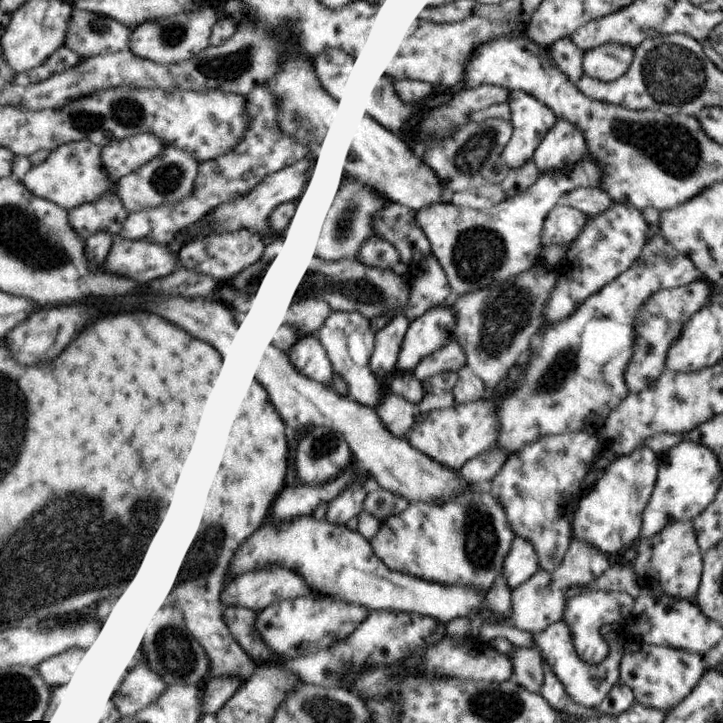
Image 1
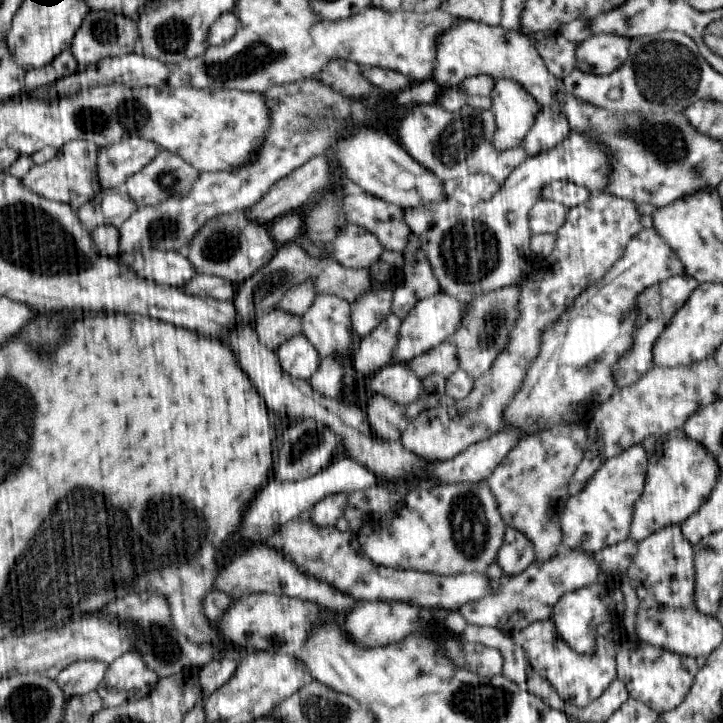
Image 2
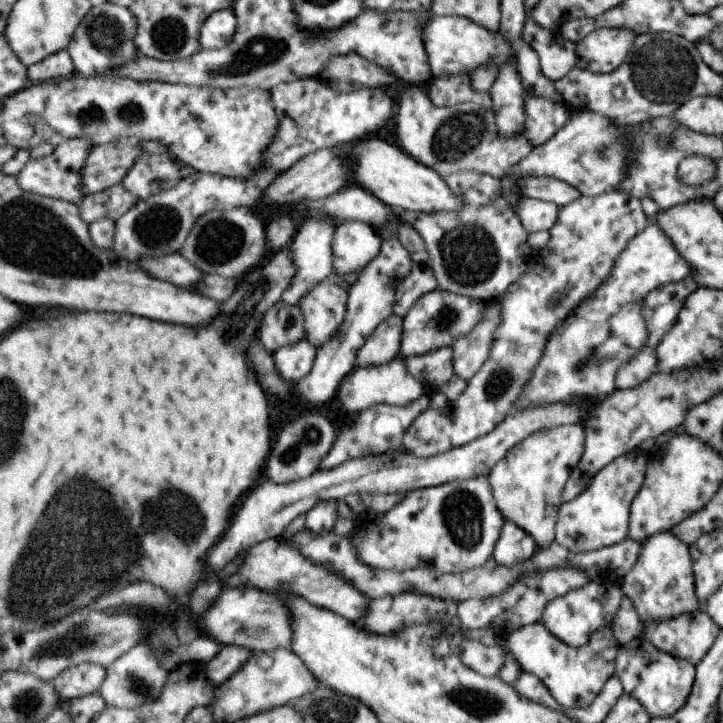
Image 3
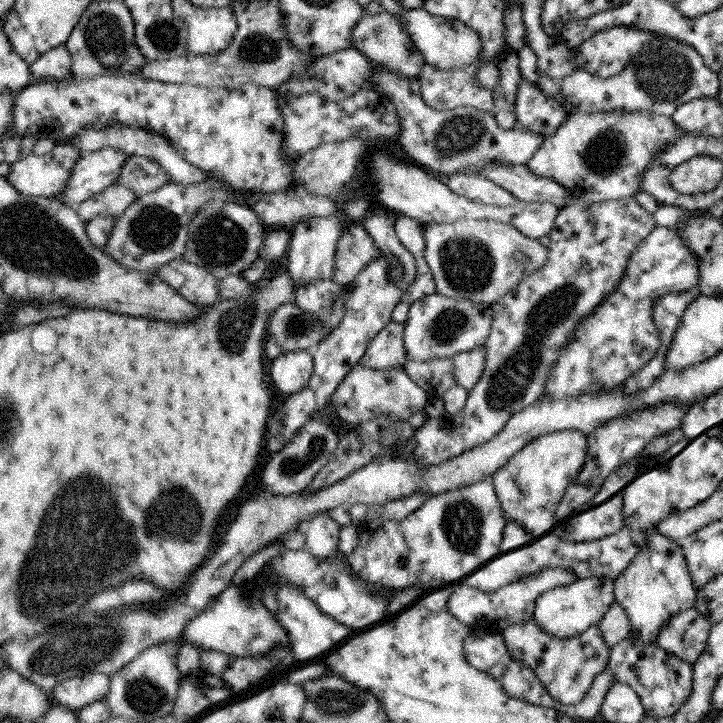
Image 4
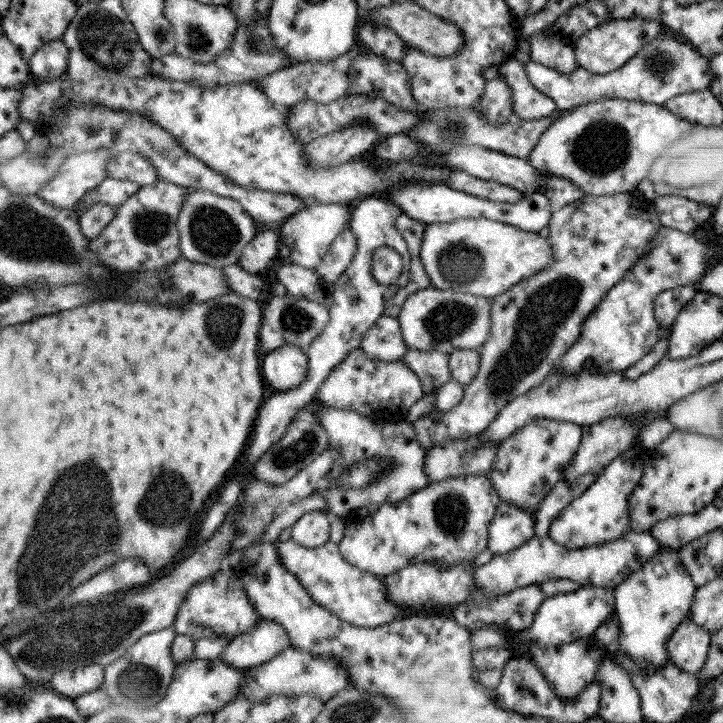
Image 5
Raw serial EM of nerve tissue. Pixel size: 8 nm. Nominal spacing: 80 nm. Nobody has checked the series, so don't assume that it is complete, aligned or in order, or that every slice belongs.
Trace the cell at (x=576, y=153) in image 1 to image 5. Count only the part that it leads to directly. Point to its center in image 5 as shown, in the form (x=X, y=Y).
(x=528, y=104)

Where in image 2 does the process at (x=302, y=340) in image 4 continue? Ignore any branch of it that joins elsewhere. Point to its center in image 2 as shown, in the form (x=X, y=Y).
(x=276, y=327)

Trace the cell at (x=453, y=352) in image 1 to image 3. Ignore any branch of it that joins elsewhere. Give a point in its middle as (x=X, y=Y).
(x=434, y=369)

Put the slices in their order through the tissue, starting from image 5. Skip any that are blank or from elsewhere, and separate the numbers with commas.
5, 4, 3, 2, 1

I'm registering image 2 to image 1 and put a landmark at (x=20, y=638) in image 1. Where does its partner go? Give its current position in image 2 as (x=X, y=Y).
(x=38, y=646)

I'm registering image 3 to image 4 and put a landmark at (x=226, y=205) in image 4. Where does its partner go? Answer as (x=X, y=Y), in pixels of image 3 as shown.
(x=224, y=202)

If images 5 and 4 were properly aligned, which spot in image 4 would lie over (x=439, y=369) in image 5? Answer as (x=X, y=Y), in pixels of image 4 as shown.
(x=443, y=376)

